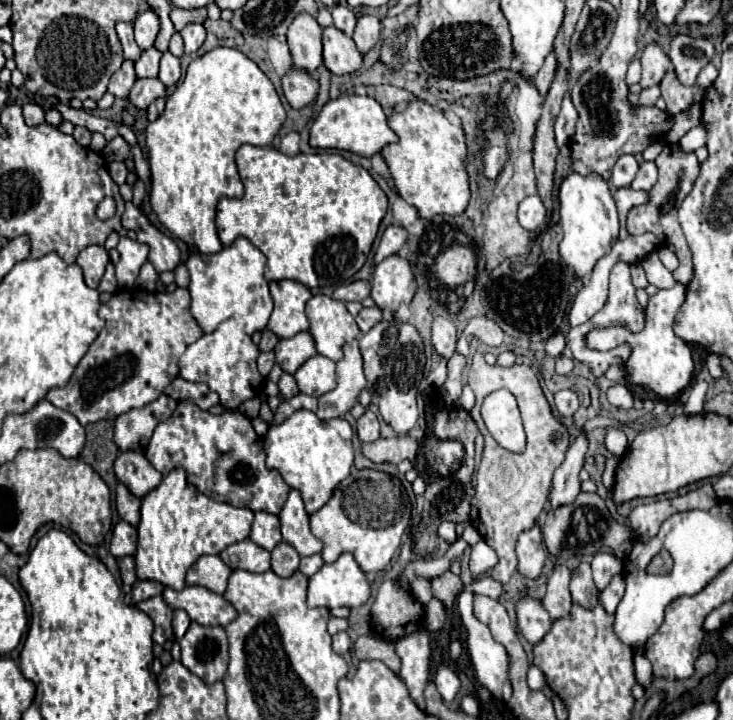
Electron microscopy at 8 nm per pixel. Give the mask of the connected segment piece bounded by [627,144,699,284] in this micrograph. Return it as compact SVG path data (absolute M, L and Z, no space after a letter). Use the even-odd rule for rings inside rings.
M667 144L663 148L663 152L655 158L655 164L659 168L659 180L657 184L651 188L649 192L649 200L643 206L637 206L631 210L629 218L627 218L627 230L631 234L643 234L643 232L653 232L663 244L671 244L677 258L679 258L679 268L673 272L675 280L681 284L687 284L691 280L693 274L693 264L691 264L691 250L685 242L681 224L677 220L677 210L681 206L681 202L685 200L685 196L691 192L693 182L699 174L699 162L695 152L685 152L681 150L679 144Z

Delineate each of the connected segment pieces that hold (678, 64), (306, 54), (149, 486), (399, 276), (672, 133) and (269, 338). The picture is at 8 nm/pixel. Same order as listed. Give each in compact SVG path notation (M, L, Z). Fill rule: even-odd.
M675 36L671 42L669 58L675 66L675 74L683 86L693 86L703 66L715 56L713 44L695 44L695 38Z
M301 12L289 26L287 44L293 56L295 68L305 68L307 72L315 72L317 66L323 62L321 58L321 26L317 20Z
M121 452L115 460L117 480L123 482L137 498L143 498L163 480L161 472L141 452Z
M391 256L375 266L371 278L371 298L381 310L395 312L401 302L411 302L415 288L417 284L407 260Z
M691 104L687 110L679 112L673 116L671 130L665 134L667 142L677 142L681 140L691 128L697 128L701 124L701 104Z
M263 330L263 334L261 334L261 342L259 342L259 350L263 350L263 352L267 352L267 350L273 350L275 348L275 344L279 342L279 338L271 332L271 330Z

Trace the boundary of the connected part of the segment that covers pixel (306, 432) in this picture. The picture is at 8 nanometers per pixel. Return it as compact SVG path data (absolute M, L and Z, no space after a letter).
M297 410L285 422L271 424L265 434L267 466L281 472L283 480L303 496L307 512L327 504L335 486L351 474L353 466L353 430L347 420L321 420L311 410Z

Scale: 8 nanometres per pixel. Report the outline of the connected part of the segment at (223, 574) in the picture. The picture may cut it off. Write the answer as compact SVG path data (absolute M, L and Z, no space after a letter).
M205 554L189 568L187 584L199 584L215 594L223 594L227 588L229 574L231 568L217 554Z

